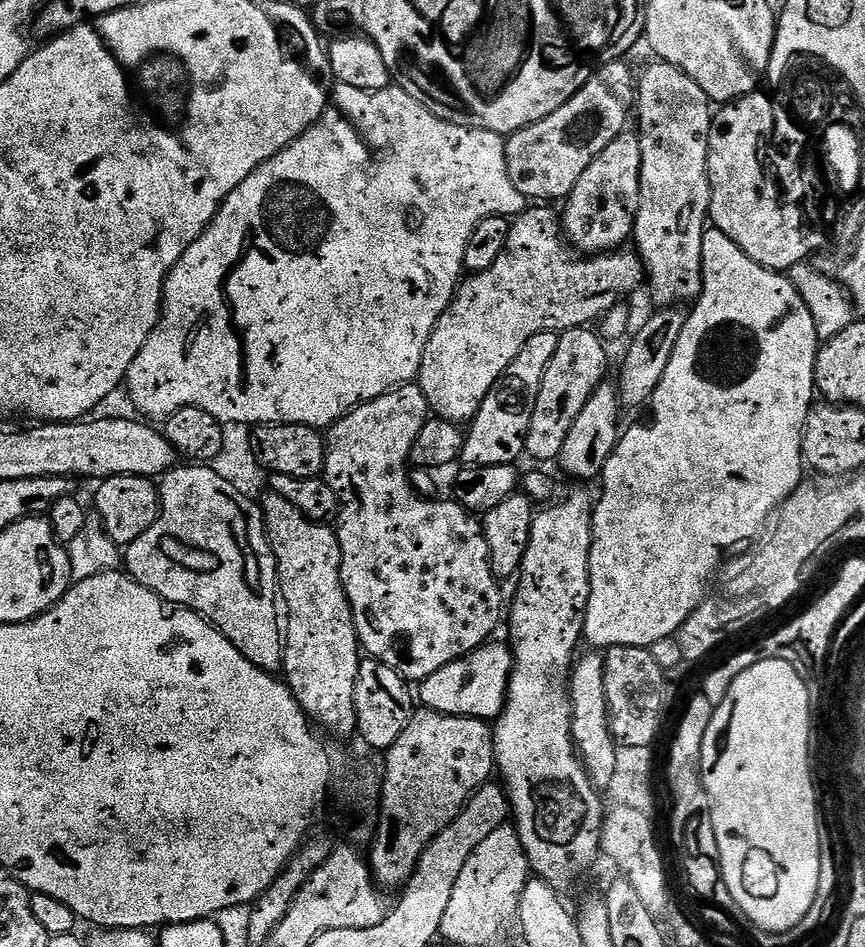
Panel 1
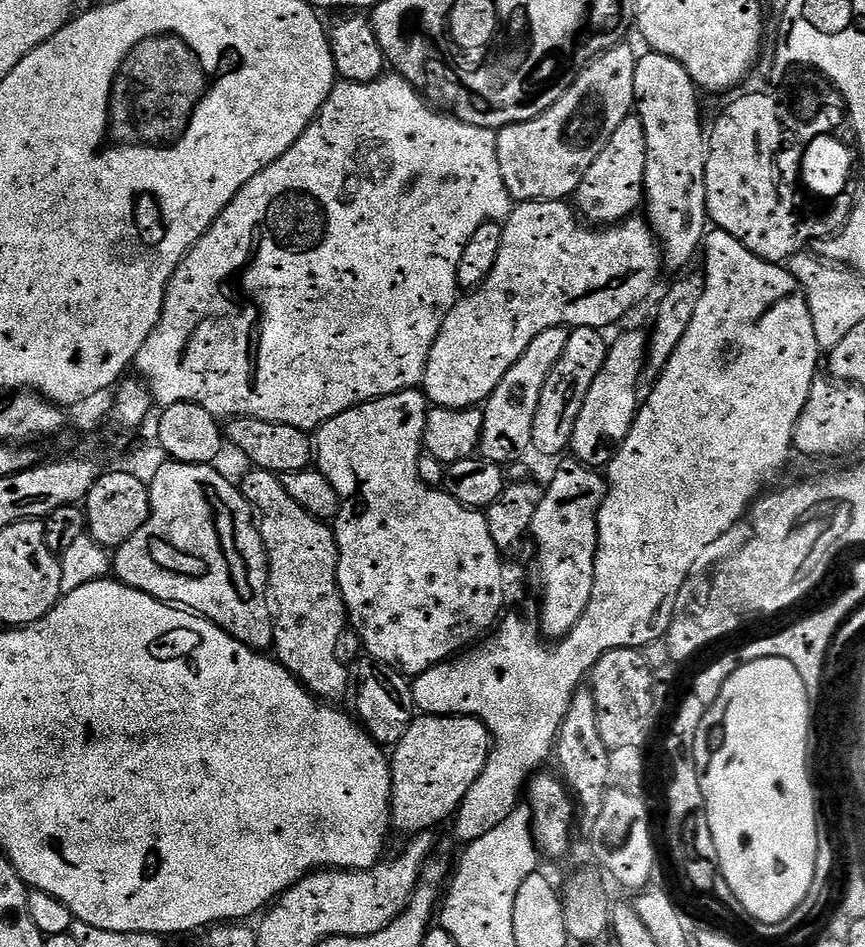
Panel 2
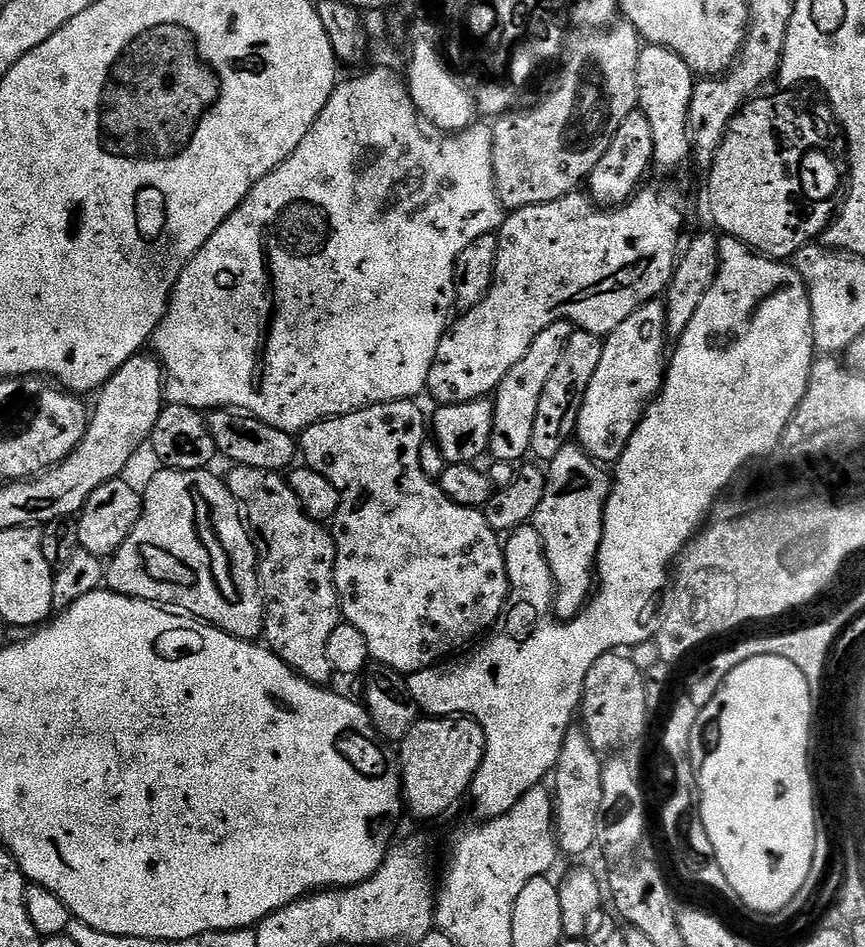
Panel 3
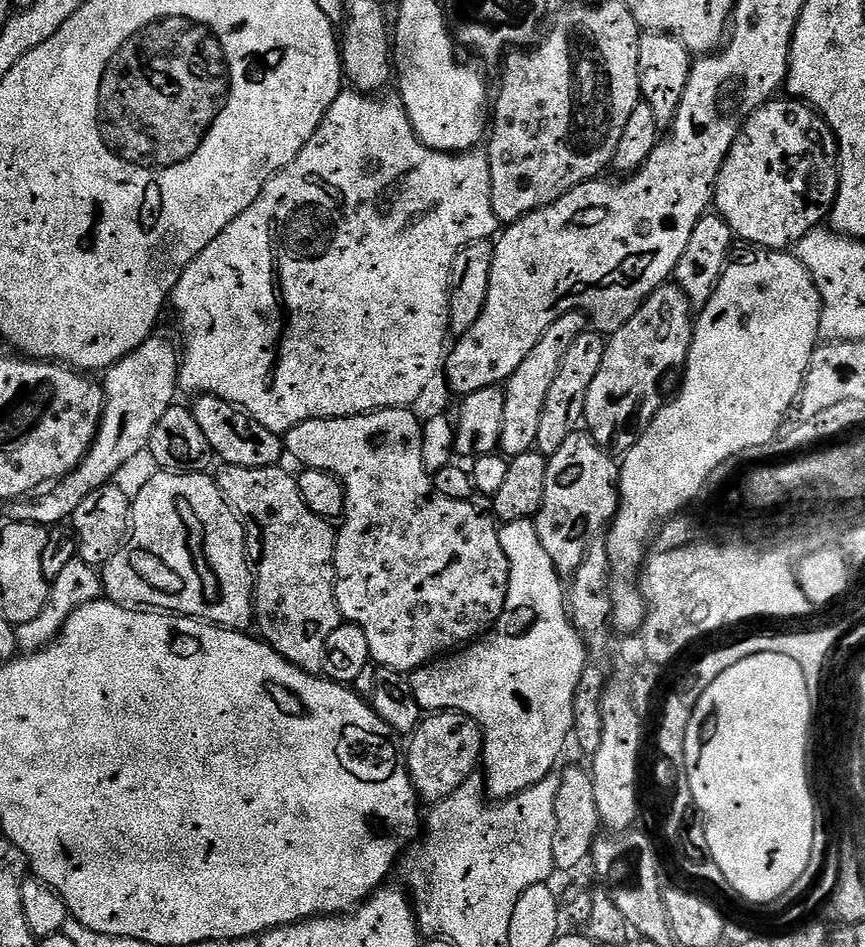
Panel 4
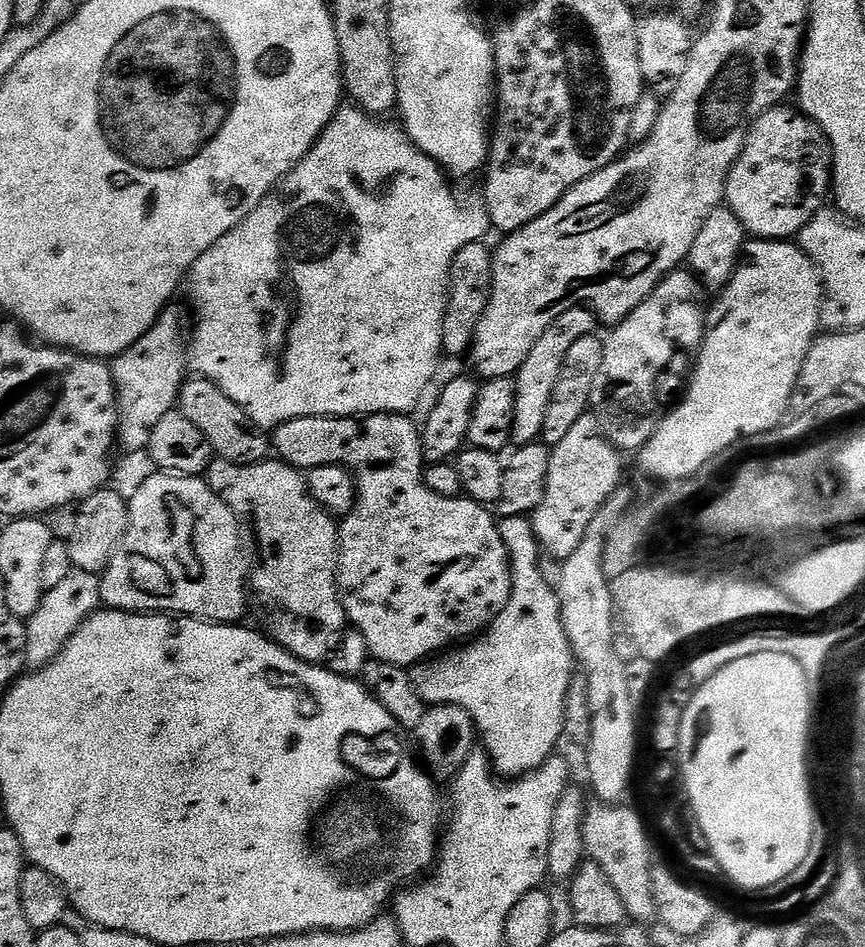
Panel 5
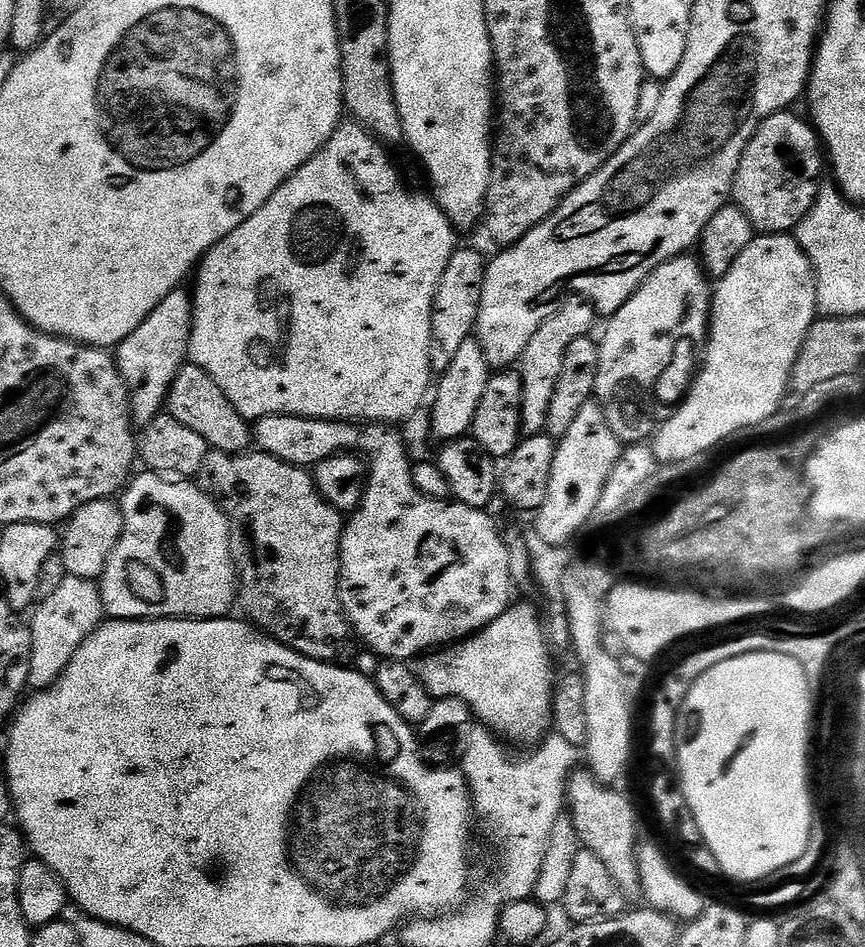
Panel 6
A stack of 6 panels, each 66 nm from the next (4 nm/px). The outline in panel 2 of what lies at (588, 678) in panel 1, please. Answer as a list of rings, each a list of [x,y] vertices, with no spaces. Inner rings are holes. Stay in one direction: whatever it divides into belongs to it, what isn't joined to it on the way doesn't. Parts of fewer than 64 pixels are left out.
[[[591,687],[577,688],[570,710],[560,723],[560,732],[556,735],[554,760],[560,763],[559,775],[572,793],[575,803],[589,814],[595,814],[603,804],[604,796],[610,789],[611,774],[610,750],[602,742],[602,734],[598,734],[598,710],[594,706],[594,694]]]

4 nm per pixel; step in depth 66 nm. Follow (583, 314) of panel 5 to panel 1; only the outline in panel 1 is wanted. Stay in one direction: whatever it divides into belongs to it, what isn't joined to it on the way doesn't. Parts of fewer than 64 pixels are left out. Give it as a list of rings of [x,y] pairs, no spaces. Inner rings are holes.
[[[554,332],[534,334],[534,338],[530,338],[530,342],[522,346],[522,350],[518,350],[518,358],[514,358],[514,362],[506,366],[502,378],[494,382],[478,414],[470,421],[464,437],[460,460],[467,467],[515,465],[516,459],[525,455],[524,443],[530,430],[534,406],[538,402],[540,383],[546,374],[546,366],[550,366],[550,358],[554,358],[554,350],[558,350],[559,341],[559,335]]]

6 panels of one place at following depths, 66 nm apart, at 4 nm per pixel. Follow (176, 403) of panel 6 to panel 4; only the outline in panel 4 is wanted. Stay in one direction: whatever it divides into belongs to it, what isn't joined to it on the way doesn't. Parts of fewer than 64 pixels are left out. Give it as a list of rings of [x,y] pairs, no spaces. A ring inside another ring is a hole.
[[[197,395],[190,407],[194,414],[194,422],[198,422],[202,434],[206,434],[206,442],[210,442],[213,453],[221,456],[224,464],[246,466],[247,468],[275,468],[285,459],[284,442],[281,433],[266,430],[254,417],[249,416],[242,408],[237,408],[228,400],[217,396]]]

